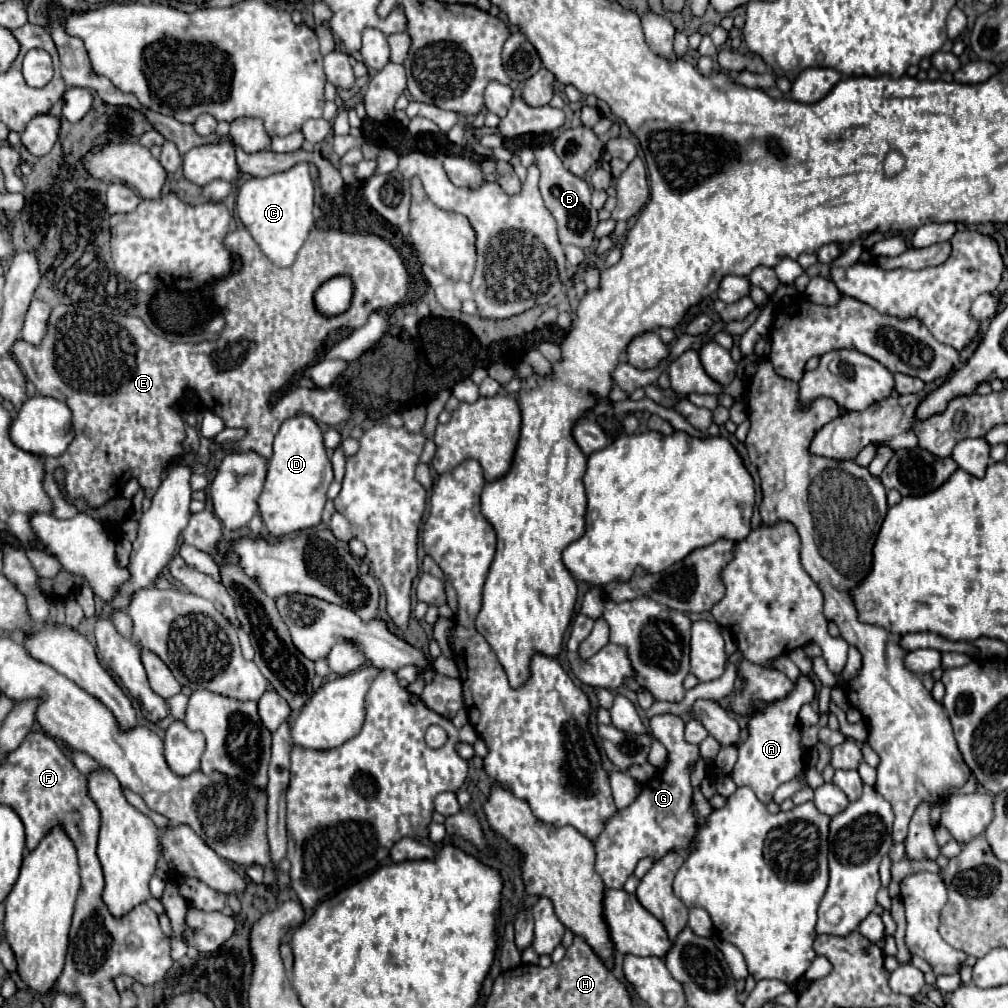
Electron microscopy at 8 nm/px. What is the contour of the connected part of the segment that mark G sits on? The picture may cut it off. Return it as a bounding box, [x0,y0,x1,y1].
[594,714,698,888]

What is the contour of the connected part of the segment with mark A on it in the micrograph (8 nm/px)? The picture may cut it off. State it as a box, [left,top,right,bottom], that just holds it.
[730,676,814,804]

